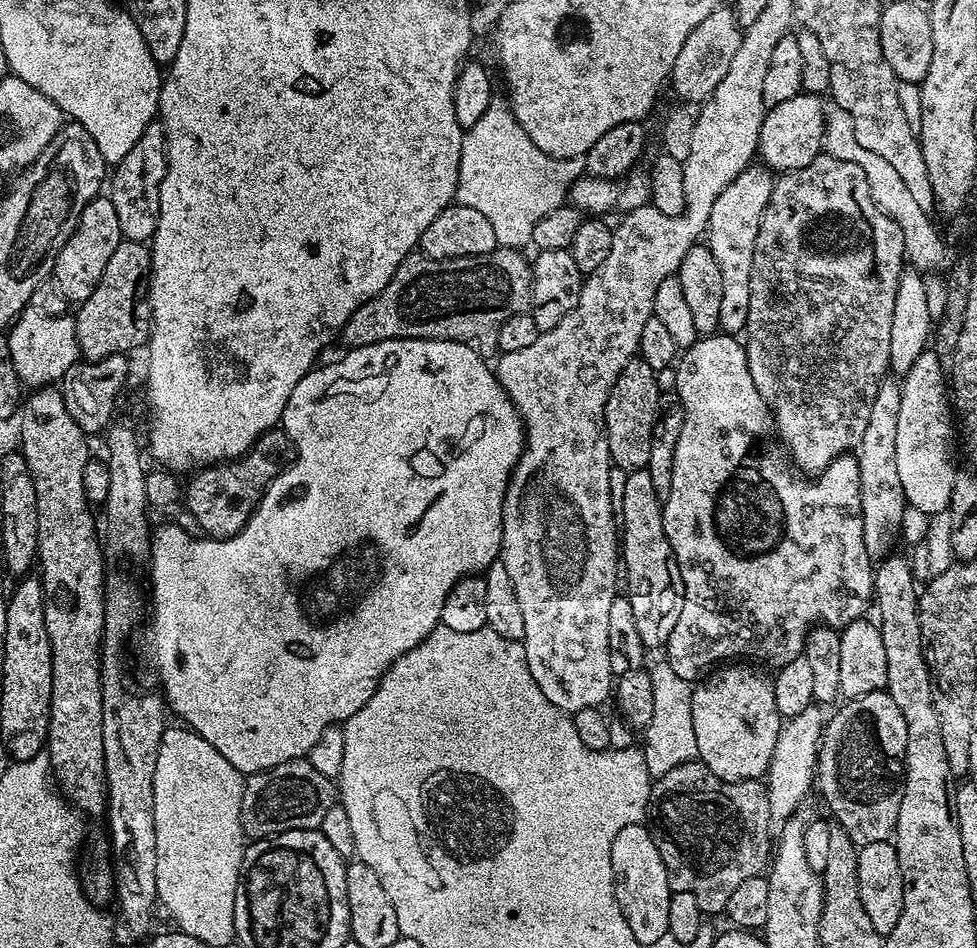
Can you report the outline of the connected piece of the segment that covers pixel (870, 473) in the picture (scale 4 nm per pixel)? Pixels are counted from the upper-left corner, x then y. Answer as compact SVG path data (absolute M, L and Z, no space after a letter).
M885 378L874 394L874 406L870 406L870 419L862 433L862 442L855 453L860 475L862 494L862 534L866 538L866 550L873 558L883 558L893 551L900 527L904 524L904 499L902 481L898 478L897 458L894 458L898 438L898 410L902 403L900 385L895 379Z

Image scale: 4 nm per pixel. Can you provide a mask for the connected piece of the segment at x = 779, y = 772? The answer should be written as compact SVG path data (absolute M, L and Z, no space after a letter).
M813 706L802 710L802 714L787 717L783 721L778 742L774 742L774 754L770 758L770 766L766 773L766 783L768 785L768 797L770 798L770 814L773 821L783 822L790 817L797 815L801 811L800 803L808 796L808 791L813 791L816 779L816 758L820 750L820 738L824 734L826 723L825 709L820 706Z

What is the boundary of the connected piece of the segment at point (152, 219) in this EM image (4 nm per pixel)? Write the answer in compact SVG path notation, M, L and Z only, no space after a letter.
M154 122L150 126L146 126L146 130L142 134L142 138L138 138L138 142L134 142L134 150L130 150L130 154L126 154L126 158L122 158L120 164L115 165L113 174L110 176L110 195L114 202L114 211L118 214L118 226L120 227L120 235L125 240L139 240L141 242L151 241L154 230L158 226L158 218L160 217L160 187L162 186L162 178L168 169L168 137L164 135L164 125Z

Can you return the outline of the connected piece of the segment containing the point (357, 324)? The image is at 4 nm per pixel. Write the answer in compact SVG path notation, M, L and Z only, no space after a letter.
M497 247L483 259L431 260L423 254L407 256L380 295L370 298L342 329L349 349L383 340L453 340L492 358L498 352L498 330L506 318L529 311L532 269L529 257L514 248Z

